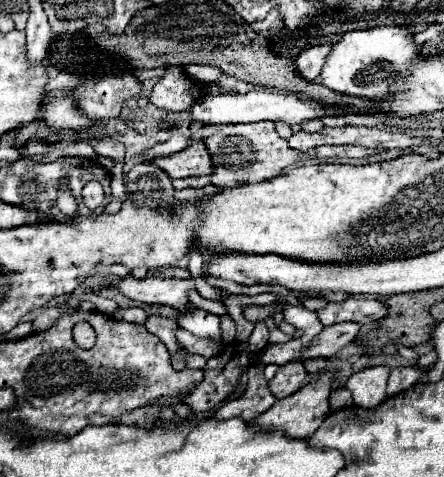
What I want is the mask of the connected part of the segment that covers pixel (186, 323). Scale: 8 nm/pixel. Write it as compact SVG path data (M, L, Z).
M192 308L190 312L186 312L184 316L180 314L180 328L192 332L194 336L200 338L212 338L212 340L220 340L222 338L222 330L220 330L220 316Z

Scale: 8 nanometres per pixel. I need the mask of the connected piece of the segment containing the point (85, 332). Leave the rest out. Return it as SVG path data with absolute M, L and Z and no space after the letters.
M76 324L74 326L74 340L82 348L92 348L96 336L94 336L94 330L92 328L84 328L84 324Z

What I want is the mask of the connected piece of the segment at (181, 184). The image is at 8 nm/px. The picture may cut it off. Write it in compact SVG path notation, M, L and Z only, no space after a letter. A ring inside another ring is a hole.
M200 176L200 178L184 178L184 180L174 180L174 188L180 190L180 188L202 188L210 184L210 180L206 176Z

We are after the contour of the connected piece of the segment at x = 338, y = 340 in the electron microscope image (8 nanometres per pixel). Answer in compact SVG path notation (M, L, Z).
M340 322L336 326L328 326L312 340L312 344L302 354L302 358L316 358L316 356L330 358L336 352L340 352L344 346L354 342L354 338L358 336L358 330L360 330L360 324L356 322Z

